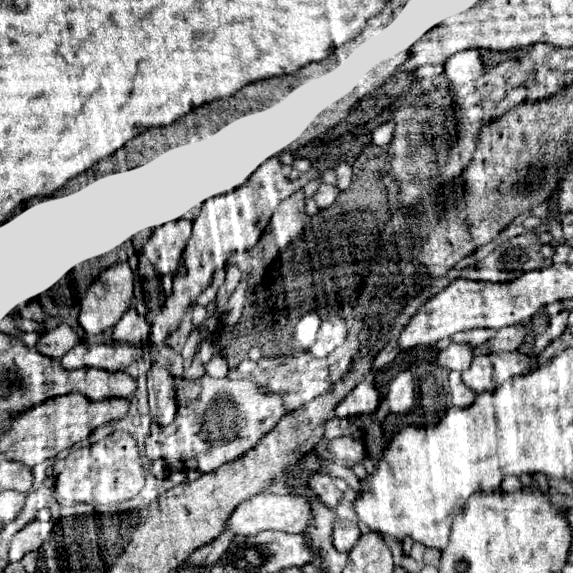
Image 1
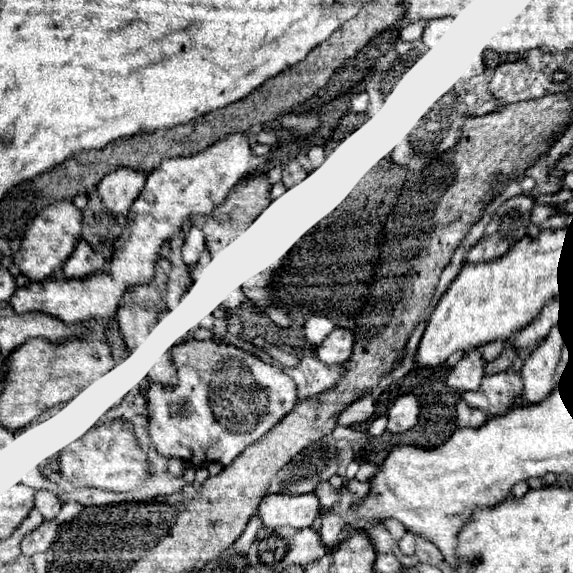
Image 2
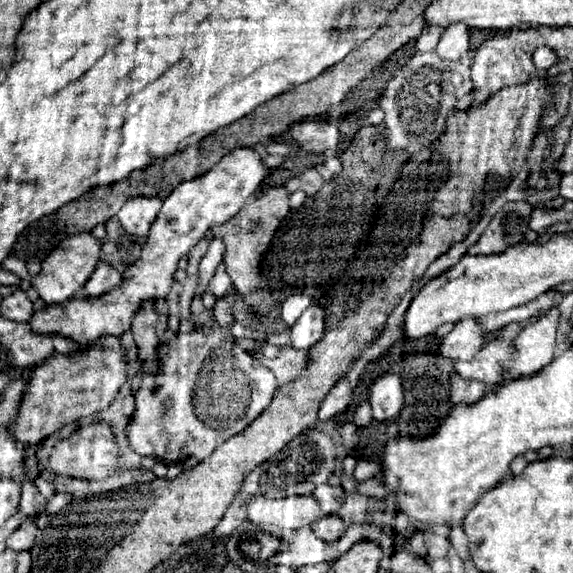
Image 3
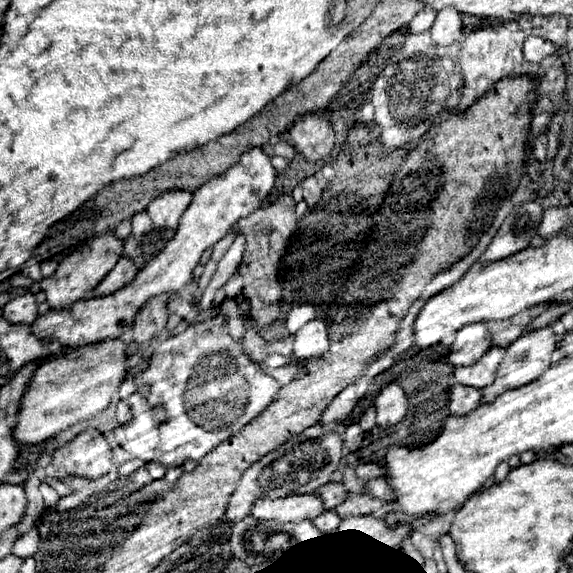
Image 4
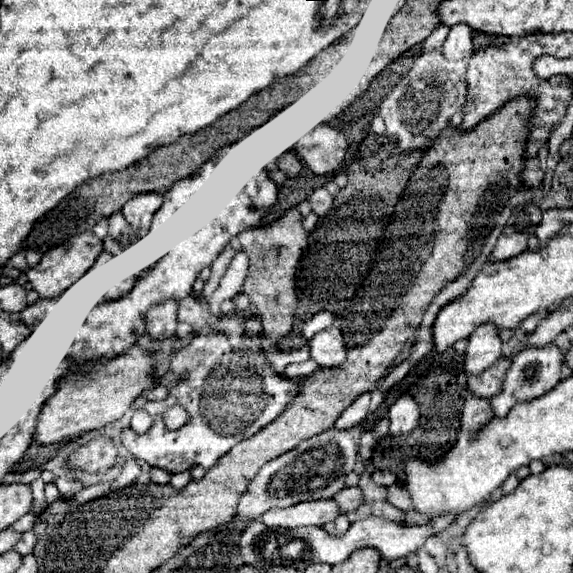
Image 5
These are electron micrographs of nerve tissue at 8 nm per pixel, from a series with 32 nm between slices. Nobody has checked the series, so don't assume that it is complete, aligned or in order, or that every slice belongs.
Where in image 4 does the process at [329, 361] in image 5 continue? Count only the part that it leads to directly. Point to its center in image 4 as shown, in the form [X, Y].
[312, 341]

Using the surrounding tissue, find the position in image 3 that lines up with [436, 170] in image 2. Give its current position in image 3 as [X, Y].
[430, 162]

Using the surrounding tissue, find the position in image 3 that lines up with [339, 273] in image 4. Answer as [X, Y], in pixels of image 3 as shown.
[341, 256]

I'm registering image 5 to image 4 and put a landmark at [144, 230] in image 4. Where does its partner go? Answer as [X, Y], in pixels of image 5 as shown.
[120, 229]

